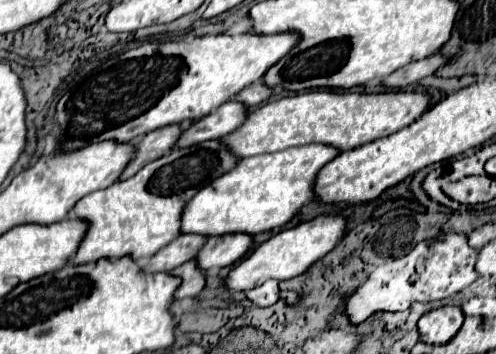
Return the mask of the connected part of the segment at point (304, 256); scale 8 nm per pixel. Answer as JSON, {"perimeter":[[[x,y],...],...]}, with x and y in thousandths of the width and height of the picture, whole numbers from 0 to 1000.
{"perimeter":[[[645,607],[629,624],[605,630],[601,641],[565,653],[548,664],[540,681],[532,681],[528,692],[520,692],[516,703],[508,703],[508,715],[460,771],[460,782],[452,788],[452,811],[476,828],[476,822],[512,816],[528,805],[536,788],[573,794],[609,777],[633,737],[665,715],[690,681],[694,664],[698,664],[698,619],[685,607]]]}

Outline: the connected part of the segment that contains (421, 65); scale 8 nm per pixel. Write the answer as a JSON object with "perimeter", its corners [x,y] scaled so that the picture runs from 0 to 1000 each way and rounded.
{"perimeter":[[[883,150],[879,155],[867,155],[855,172],[835,172],[827,184],[819,184],[819,189],[806,189],[786,218],[778,218],[770,229],[770,240],[782,246],[782,251],[815,251],[815,246],[835,240],[839,229],[847,229],[847,223],[879,206],[891,178],[895,178],[895,161],[891,155],[883,155]]]}

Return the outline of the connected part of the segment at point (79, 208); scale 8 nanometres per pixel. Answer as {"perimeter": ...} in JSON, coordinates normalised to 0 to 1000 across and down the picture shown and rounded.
{"perimeter":[[[415,398],[383,415],[379,427],[347,421],[339,438],[315,449],[315,460],[286,472],[286,483],[266,506],[234,511],[214,534],[173,551],[141,596],[141,613],[173,624],[177,636],[165,686],[141,743],[161,749],[254,720],[274,743],[290,743],[278,732],[302,732],[315,709],[323,709],[335,686],[363,664],[363,607],[375,568],[395,540],[403,540],[403,528],[411,528],[431,500],[464,483],[472,466],[476,449],[452,410],[444,410],[444,398]]]}

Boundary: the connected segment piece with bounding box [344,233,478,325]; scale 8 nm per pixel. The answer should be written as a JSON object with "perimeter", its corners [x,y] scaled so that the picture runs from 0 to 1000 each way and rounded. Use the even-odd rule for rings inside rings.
{"perimeter":[[[895,658],[879,675],[851,681],[823,720],[758,754],[754,771],[694,845],[694,890],[706,918],[726,918],[762,879],[819,879],[839,850],[867,856],[919,833],[964,788],[964,771],[956,766],[960,715],[960,703],[944,698],[940,664],[923,658]]]}

